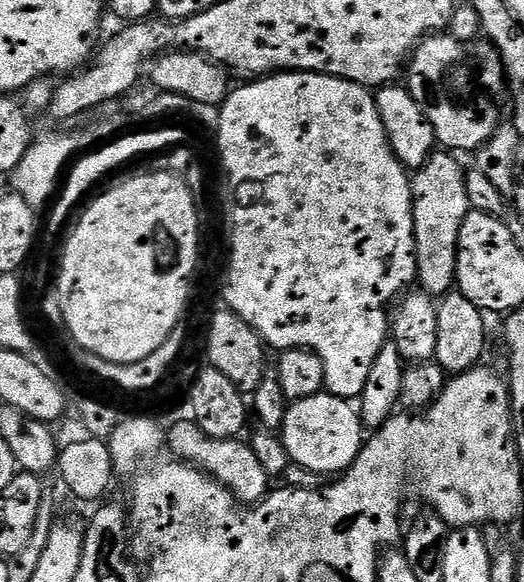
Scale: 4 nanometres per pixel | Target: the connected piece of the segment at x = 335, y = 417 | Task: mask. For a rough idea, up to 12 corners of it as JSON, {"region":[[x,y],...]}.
{"region":[[293,401],[280,435],[293,463],[345,472],[364,443],[359,409]]}

